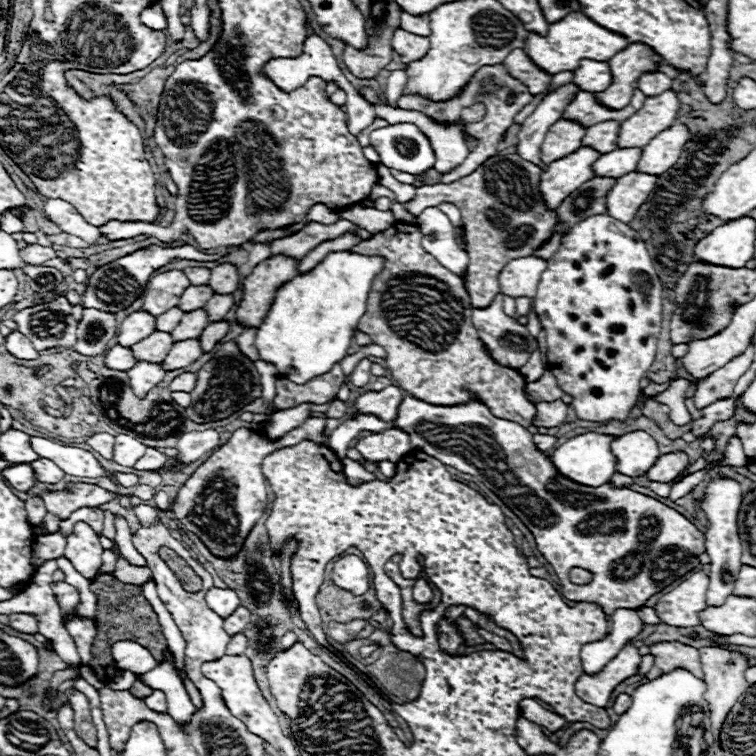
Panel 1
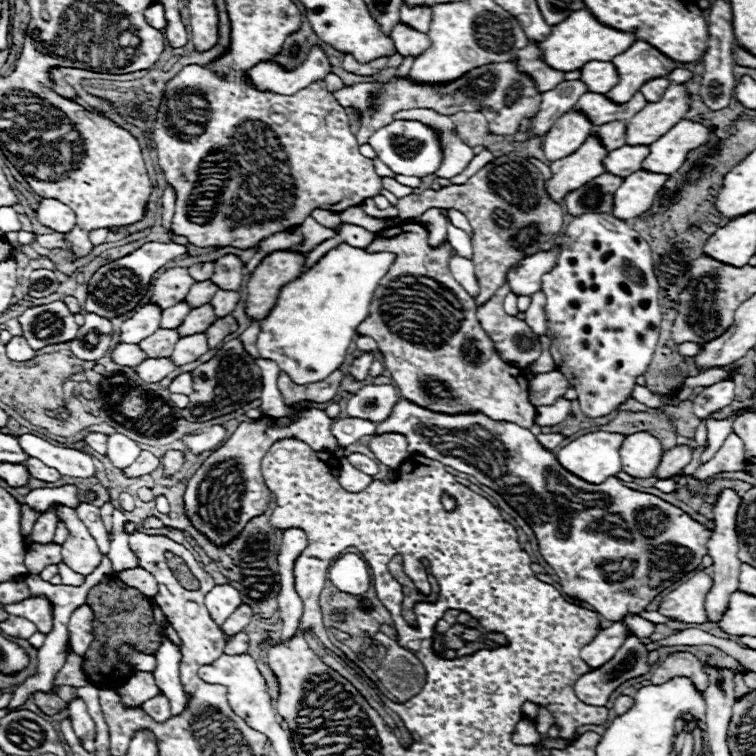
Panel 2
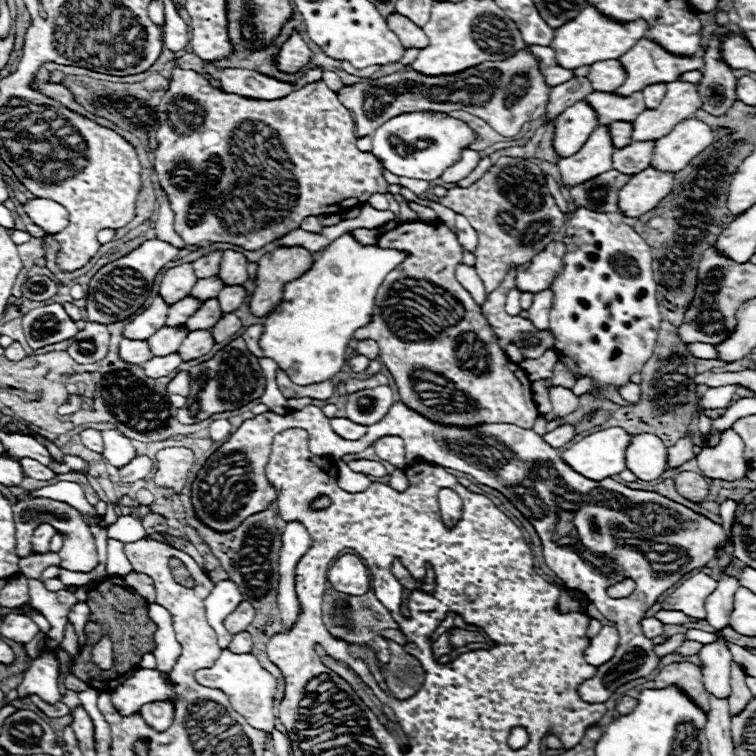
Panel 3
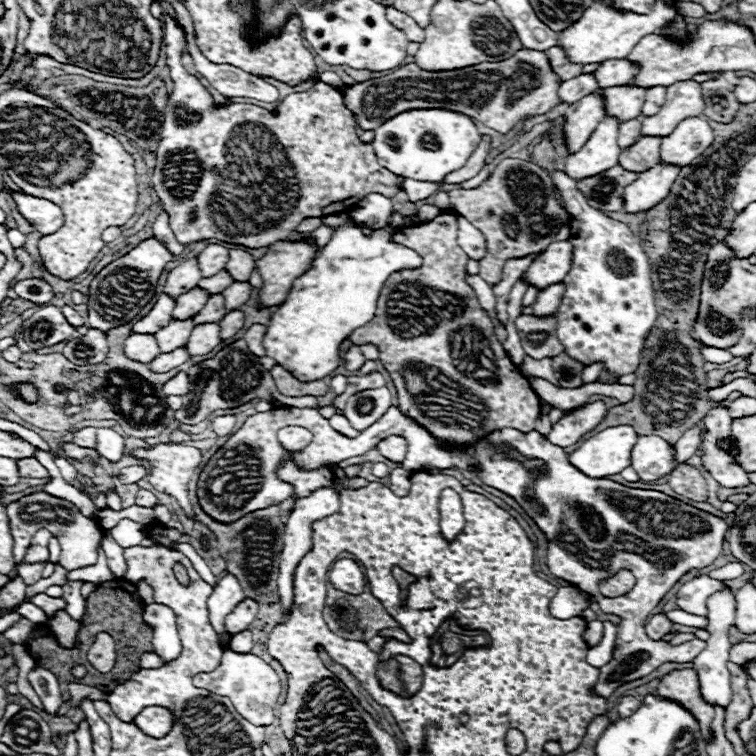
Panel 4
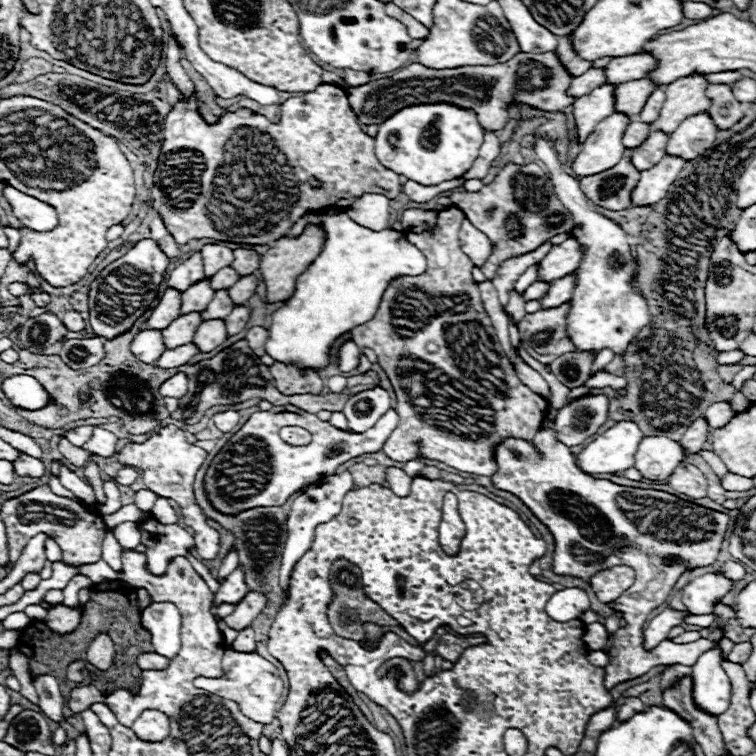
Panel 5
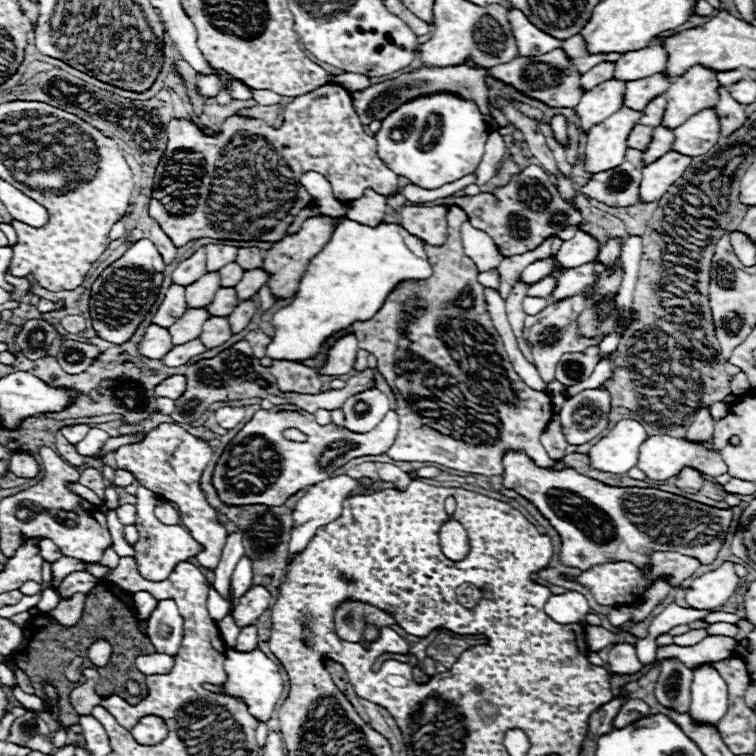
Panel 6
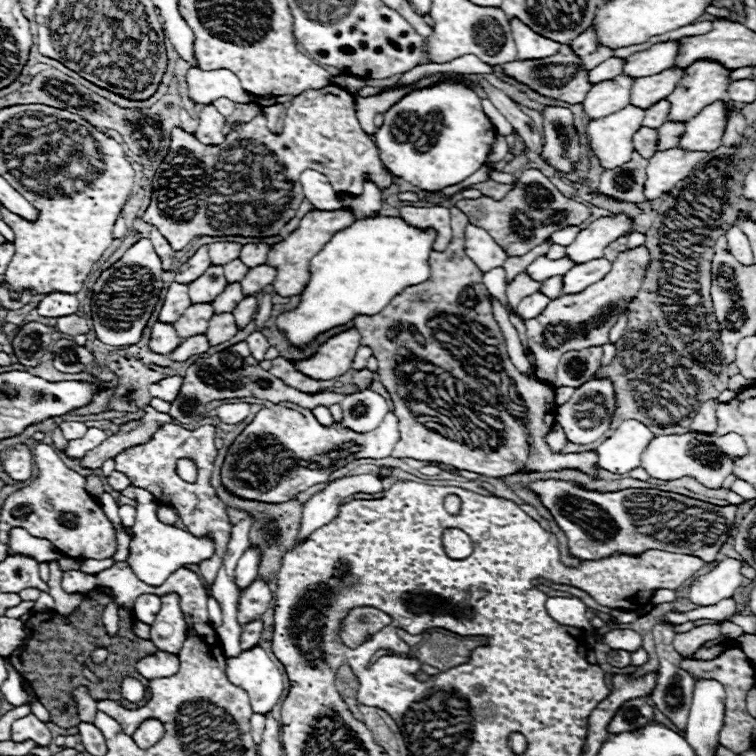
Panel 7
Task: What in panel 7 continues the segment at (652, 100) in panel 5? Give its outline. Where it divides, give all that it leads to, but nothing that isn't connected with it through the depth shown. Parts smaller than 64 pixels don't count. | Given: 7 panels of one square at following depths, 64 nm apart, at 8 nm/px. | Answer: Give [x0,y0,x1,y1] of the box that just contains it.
[644,100,670,128]

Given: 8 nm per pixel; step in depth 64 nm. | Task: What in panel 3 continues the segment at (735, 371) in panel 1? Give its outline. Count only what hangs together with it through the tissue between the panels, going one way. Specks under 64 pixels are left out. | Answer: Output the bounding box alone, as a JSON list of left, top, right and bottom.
[700,386,738,408]

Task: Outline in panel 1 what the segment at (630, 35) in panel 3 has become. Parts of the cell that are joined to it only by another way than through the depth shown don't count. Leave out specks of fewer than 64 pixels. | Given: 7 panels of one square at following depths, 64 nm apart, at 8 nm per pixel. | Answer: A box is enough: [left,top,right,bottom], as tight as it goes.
[526,12,630,74]

